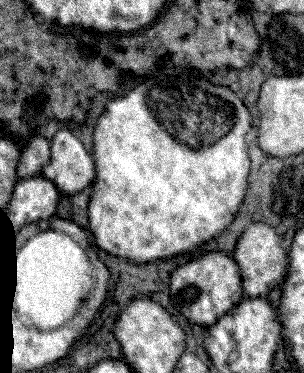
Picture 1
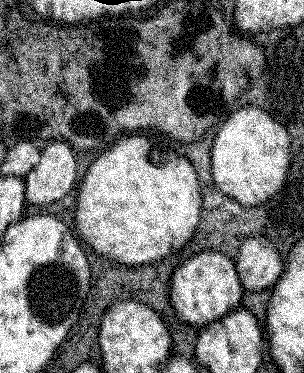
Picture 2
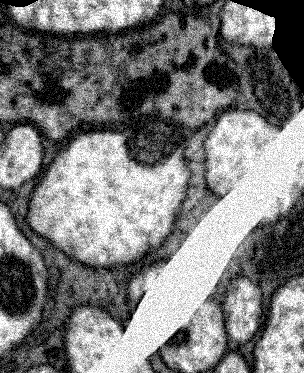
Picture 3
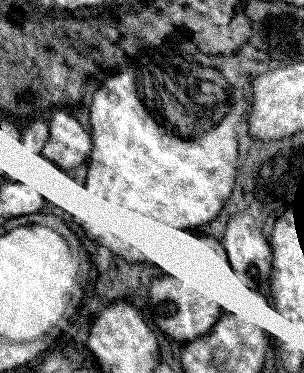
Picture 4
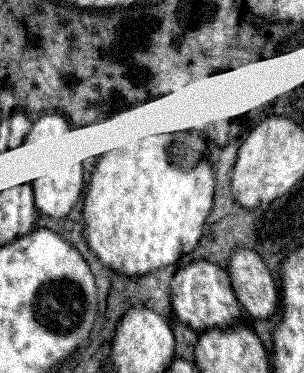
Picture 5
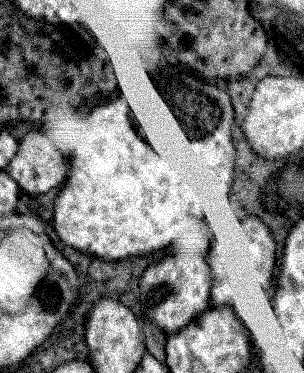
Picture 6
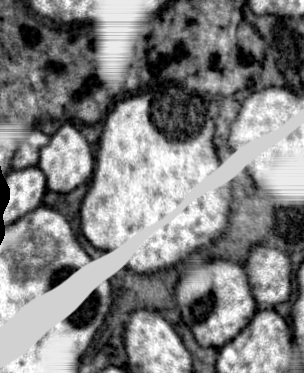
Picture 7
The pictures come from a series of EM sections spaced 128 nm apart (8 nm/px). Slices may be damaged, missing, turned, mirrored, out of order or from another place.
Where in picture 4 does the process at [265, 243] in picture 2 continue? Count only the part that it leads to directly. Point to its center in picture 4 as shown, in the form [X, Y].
[249, 253]

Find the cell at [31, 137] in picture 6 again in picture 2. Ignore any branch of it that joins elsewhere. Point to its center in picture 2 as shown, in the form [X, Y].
[50, 181]

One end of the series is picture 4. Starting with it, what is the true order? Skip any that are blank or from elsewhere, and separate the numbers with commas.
4, 1, 6, 7, 3, 5, 2

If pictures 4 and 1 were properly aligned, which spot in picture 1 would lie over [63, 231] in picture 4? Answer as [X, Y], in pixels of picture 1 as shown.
[82, 235]

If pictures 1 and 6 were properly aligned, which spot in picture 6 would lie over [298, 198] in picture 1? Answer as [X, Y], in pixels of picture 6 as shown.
[289, 193]

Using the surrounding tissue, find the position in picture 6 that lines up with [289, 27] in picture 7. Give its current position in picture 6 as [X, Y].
[295, 24]

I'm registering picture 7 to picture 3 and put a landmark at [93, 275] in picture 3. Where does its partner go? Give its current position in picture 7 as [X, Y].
[148, 284]

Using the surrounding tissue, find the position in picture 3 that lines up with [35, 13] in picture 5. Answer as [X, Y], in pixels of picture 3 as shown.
[11, 45]

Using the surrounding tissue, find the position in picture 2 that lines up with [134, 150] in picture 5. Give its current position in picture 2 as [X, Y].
[120, 148]

